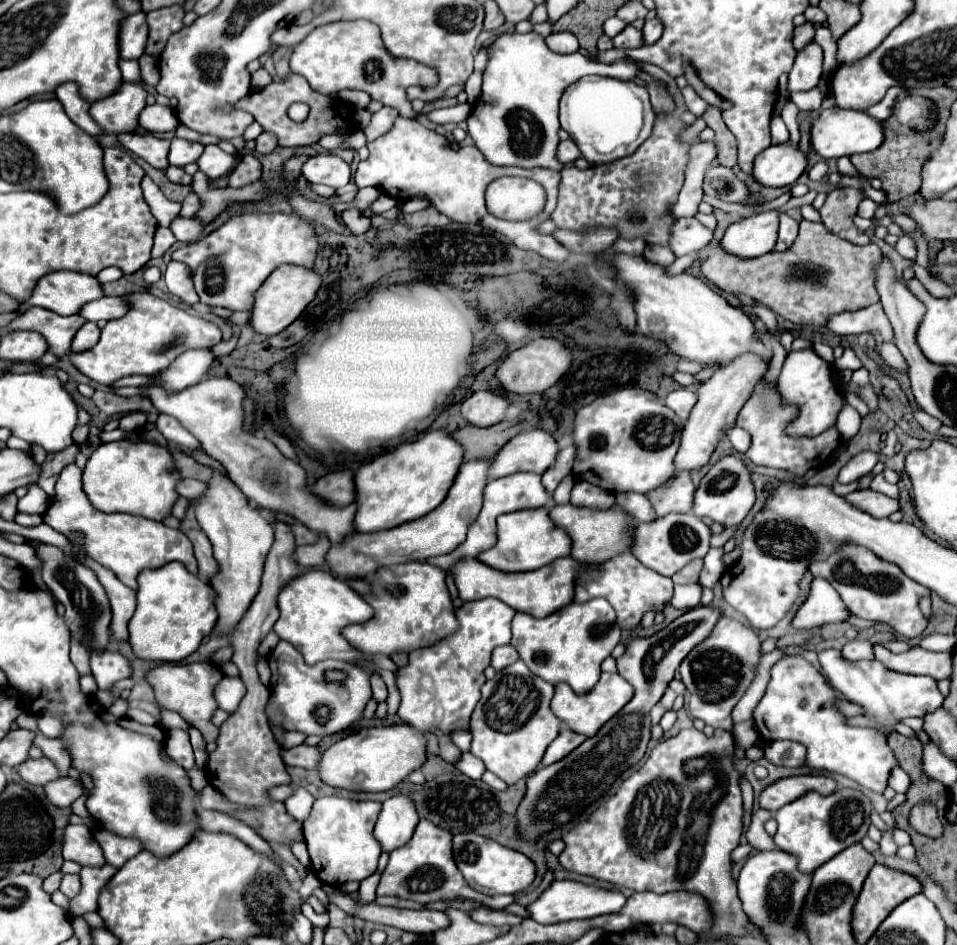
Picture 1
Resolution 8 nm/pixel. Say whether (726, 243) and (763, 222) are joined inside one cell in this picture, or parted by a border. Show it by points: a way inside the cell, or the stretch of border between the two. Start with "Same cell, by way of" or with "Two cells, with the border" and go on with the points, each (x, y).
Same cell, by way of (746, 231)

